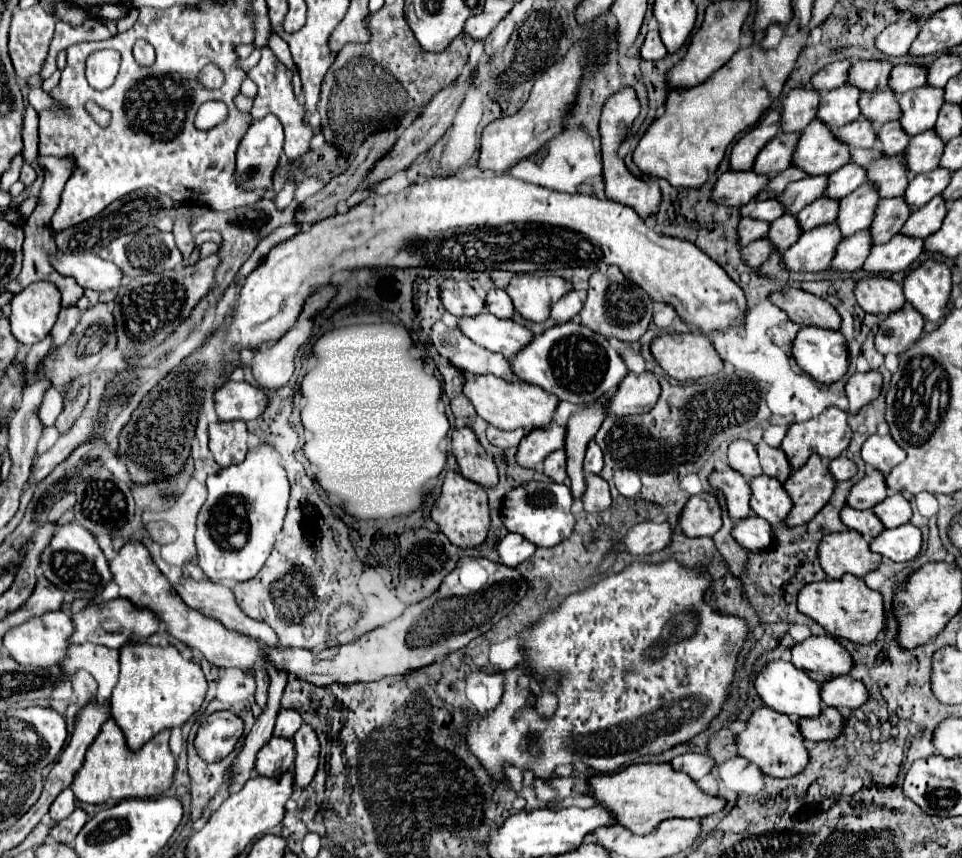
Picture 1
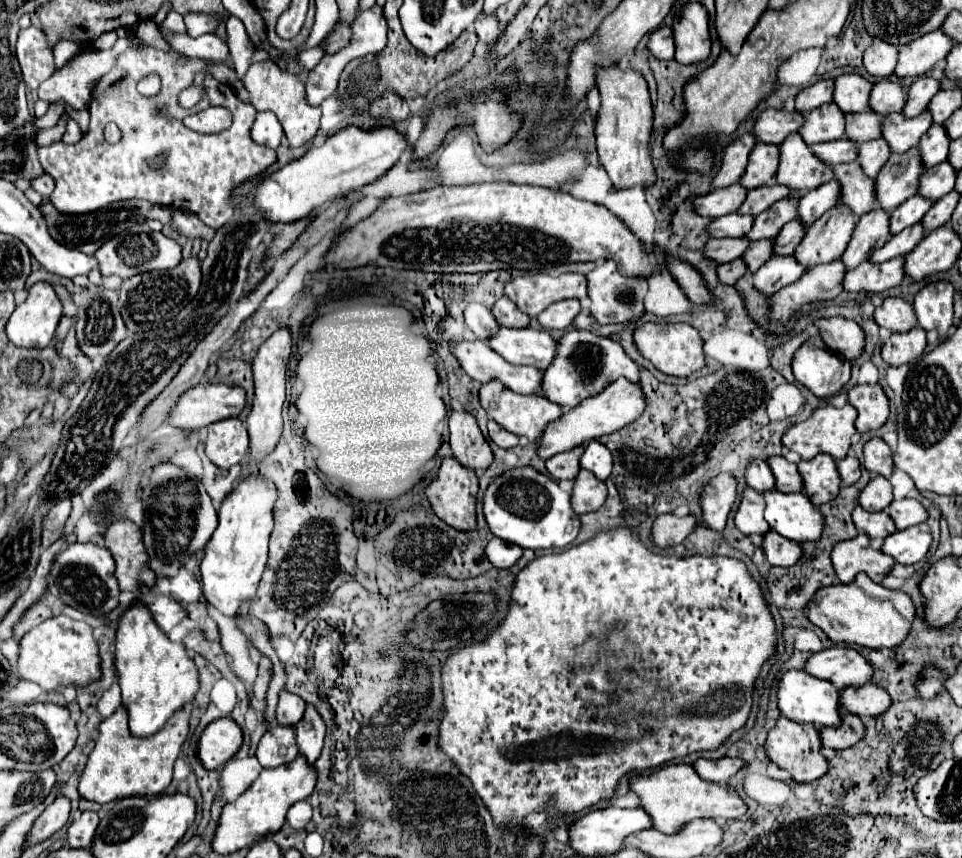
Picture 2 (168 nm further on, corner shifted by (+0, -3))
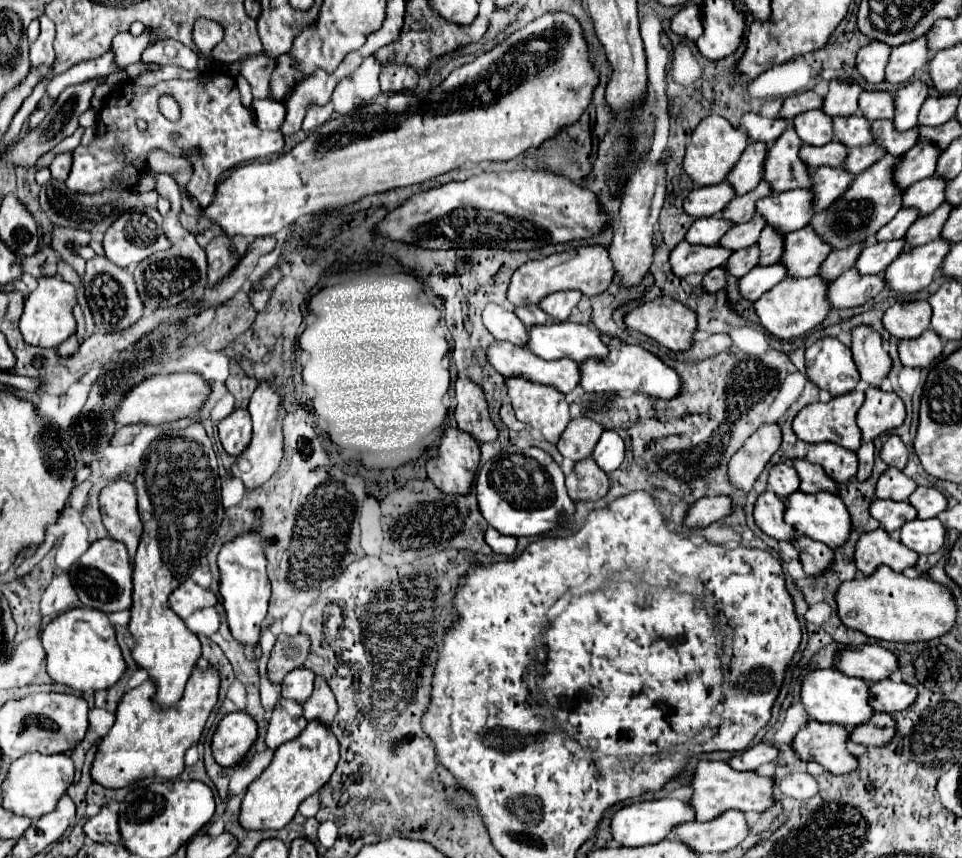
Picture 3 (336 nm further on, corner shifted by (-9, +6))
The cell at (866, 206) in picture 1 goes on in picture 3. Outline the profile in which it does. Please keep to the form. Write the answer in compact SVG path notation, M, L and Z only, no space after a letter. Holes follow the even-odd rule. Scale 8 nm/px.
M808 226L796 232L786 234L786 246L784 246L782 264L788 268L790 276L814 276L822 268L824 258L834 250L830 244L822 242L814 230Z

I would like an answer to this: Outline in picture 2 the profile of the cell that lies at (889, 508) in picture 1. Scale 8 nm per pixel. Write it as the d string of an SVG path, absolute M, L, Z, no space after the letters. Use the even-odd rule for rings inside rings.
M901 499L901 501L893 501L889 505L889 515L893 517L897 529L909 529L913 525L925 523L929 517L929 511L923 503L919 503L917 499Z

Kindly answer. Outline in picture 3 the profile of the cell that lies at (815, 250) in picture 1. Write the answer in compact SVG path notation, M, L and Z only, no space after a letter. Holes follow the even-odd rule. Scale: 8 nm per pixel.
M776 262L774 266L756 266L746 276L740 278L740 292L750 302L758 300L764 292L774 288L778 282L786 278L786 266L780 266L782 262Z

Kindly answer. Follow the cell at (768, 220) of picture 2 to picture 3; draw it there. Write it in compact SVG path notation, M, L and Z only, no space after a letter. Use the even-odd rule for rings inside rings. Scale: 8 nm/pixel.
M756 214L750 222L736 224L732 230L728 230L726 236L718 244L724 248L730 248L730 250L748 248L758 242L758 234L762 232L764 226L766 226L766 218L762 218L762 214Z

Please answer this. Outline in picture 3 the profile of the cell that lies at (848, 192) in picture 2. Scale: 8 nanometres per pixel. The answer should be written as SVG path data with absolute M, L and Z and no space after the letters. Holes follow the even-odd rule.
M822 166L818 170L812 172L814 178L814 208L826 210L830 208L838 198L842 198L842 194L846 192L846 186L850 186L850 182L854 182L856 174L850 174L846 168L832 168L832 166Z

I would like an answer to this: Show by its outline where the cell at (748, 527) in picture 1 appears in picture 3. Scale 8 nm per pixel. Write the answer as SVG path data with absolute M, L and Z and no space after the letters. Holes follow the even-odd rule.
M798 536L792 540L792 546L800 554L800 564L806 576L818 576L832 564L834 554L828 546L822 546L822 542L814 542L812 538Z

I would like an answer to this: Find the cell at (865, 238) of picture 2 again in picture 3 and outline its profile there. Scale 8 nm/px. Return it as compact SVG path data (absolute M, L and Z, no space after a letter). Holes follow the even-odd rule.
M858 242L858 246L848 246L846 250L834 250L834 254L830 254L820 268L822 278L832 282L846 270L854 268L854 258L858 258L858 254L862 252L862 246L866 246L866 242Z

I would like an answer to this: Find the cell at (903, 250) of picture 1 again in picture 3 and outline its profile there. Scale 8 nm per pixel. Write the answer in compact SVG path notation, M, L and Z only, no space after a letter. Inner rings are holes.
M850 268L842 276L838 276L828 288L828 300L832 308L852 308L874 298L886 282L882 282L882 274L858 274L858 270Z

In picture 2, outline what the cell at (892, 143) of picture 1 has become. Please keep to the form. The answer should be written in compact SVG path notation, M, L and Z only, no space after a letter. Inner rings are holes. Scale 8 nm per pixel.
M881 139L857 145L857 163L861 165L861 171L871 179L873 175L877 175L877 171L885 165L887 159L889 159L889 147L885 147Z

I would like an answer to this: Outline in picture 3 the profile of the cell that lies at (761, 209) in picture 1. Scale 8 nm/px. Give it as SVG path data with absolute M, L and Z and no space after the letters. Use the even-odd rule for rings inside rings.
M714 216L714 218L698 218L688 234L686 240L690 244L704 244L704 246L714 246L720 242L720 238L726 234L726 230L730 230L730 226L734 226L732 222L726 222L726 218L722 216Z

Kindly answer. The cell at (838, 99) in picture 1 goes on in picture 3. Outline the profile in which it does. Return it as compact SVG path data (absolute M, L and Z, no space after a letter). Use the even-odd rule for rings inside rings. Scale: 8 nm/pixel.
M820 108L798 114L798 118L794 118L794 130L802 138L802 142L812 146L824 146L834 138L832 118L826 118L826 114L822 114Z

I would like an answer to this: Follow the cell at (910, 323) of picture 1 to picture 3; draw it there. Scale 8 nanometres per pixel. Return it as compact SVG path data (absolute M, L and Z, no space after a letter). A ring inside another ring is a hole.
M928 328L926 334L920 334L918 338L900 340L898 354L904 366L924 368L942 354L942 340L938 338L938 334L934 334L932 328Z

